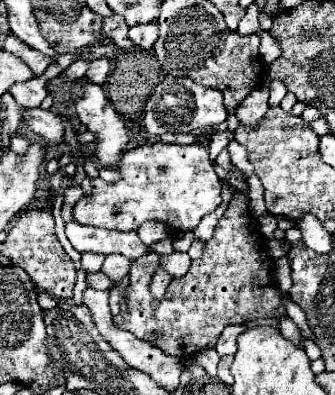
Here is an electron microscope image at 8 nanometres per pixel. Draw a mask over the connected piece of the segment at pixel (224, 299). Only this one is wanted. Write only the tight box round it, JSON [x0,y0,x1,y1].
[114,186,284,356]

